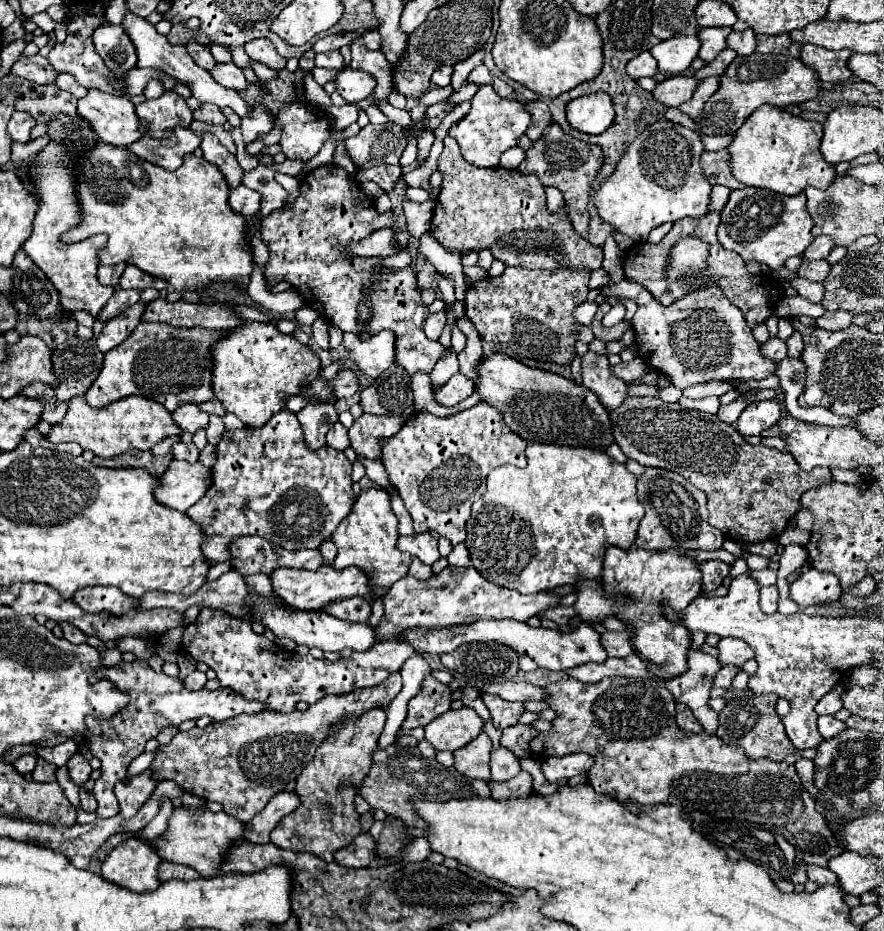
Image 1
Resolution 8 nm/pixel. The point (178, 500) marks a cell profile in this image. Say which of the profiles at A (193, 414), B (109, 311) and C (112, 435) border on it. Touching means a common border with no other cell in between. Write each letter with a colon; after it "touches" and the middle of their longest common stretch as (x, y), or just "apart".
A: apart
B: apart
C: apart

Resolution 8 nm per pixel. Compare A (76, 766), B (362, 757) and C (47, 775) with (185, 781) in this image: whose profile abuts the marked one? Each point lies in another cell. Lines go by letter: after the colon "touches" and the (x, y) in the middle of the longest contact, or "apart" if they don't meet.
A: apart
B: touches (329, 733)
C: apart

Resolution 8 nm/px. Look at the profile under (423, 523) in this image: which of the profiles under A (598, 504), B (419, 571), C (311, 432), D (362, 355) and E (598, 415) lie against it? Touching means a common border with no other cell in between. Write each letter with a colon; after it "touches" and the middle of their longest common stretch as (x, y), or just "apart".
A: touches (485, 486)
B: apart
C: apart
D: apart
E: touches (503, 421)

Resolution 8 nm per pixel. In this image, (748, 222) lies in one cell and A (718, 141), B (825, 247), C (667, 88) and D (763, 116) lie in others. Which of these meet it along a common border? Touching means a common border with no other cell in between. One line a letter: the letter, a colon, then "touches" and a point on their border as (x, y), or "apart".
A: apart
B: touches (808, 246)
C: apart
D: touches (773, 191)

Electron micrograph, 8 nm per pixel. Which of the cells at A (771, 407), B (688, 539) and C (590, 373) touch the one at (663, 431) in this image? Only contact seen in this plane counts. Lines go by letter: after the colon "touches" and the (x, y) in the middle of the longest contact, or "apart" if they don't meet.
A: touches (737, 430)
B: touches (698, 489)
C: touches (619, 405)

